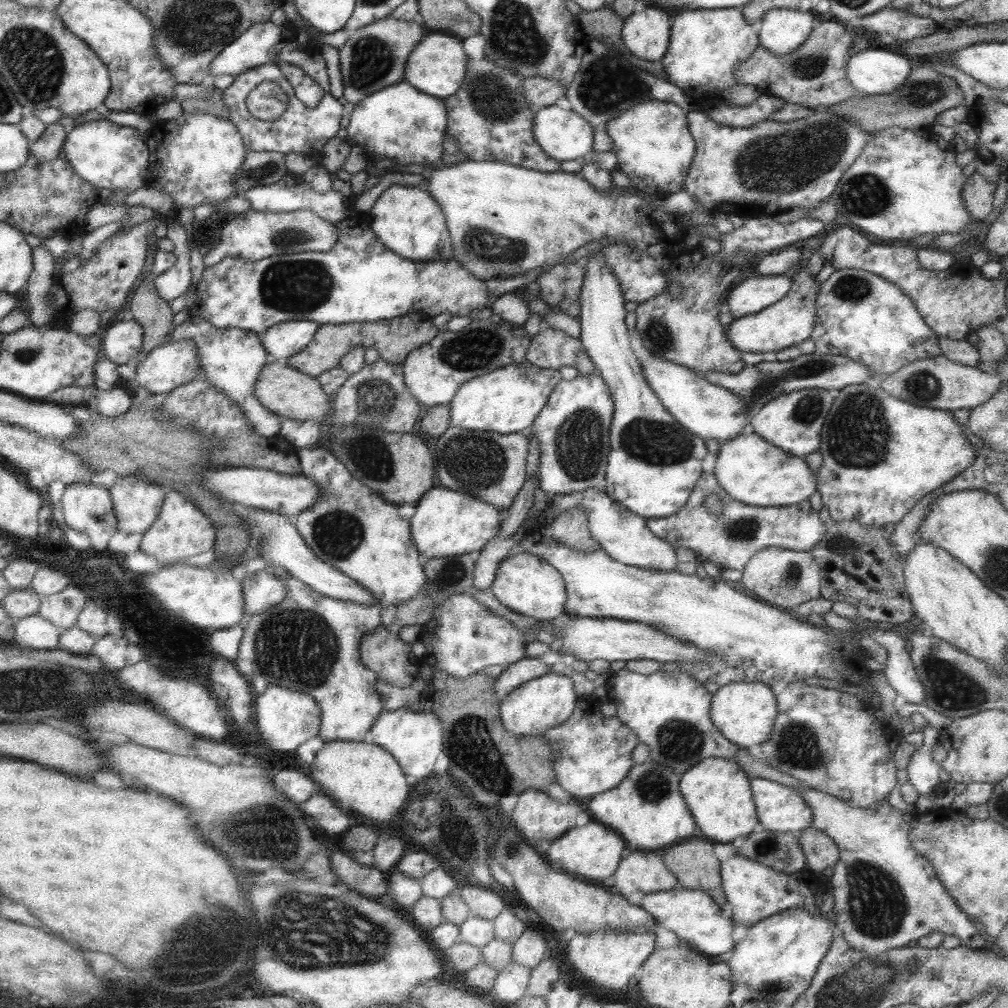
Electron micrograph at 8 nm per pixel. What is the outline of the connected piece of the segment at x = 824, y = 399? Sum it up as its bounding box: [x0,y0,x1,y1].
[750,388,838,458]

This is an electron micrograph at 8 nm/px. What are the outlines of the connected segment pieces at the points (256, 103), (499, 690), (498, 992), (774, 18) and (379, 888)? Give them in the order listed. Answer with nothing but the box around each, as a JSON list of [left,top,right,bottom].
[[245,82,287,121],[494,656,550,702],[491,962,530,1004],[758,9,819,54],[328,852,388,898]]

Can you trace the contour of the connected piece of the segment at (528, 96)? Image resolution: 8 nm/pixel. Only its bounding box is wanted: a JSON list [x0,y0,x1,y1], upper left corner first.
[523,76,567,113]

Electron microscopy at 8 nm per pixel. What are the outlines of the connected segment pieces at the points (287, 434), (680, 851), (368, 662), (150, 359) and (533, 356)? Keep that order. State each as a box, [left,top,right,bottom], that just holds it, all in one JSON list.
[[280,419,322,449],[663,836,727,906],[359,626,419,688],[123,341,200,394],[525,325,583,370]]

